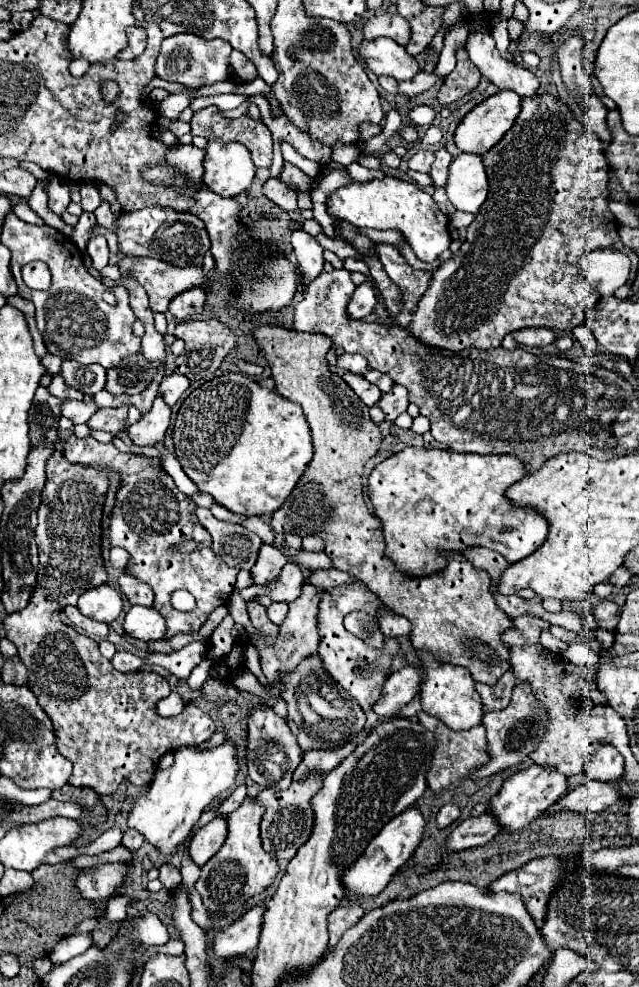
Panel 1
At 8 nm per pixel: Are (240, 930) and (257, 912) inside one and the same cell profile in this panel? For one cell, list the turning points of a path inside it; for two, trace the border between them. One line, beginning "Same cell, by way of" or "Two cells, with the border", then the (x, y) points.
Same cell, by way of (246, 922)

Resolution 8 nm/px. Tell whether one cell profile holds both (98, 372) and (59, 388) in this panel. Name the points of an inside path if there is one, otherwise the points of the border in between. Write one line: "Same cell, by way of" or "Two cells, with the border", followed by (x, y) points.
Two cells, with the border (60, 374), (65, 378), (65, 381), (71, 387), (73, 387), (73, 389), (79, 390), (83, 396)

